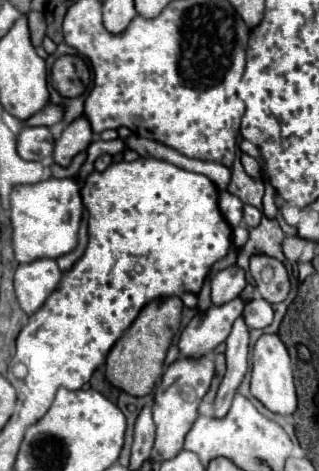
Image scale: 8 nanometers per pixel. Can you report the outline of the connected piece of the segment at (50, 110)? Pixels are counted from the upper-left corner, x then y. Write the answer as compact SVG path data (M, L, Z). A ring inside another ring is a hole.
M48 104L38 114L34 114L26 124L28 126L52 126L64 118L64 106L62 104Z

